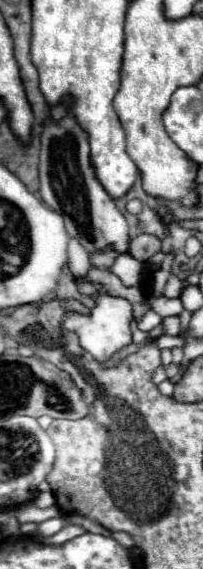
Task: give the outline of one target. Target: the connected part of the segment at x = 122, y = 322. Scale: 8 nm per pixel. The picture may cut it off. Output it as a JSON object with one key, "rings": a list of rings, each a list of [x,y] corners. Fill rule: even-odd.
{"rings":[[[78,277],[76,279],[78,291],[86,297],[94,299],[94,307],[90,309],[90,313],[76,313],[76,311],[68,311],[60,323],[60,327],[64,331],[72,331],[78,335],[80,347],[90,353],[96,361],[106,363],[110,361],[120,349],[128,347],[132,343],[132,327],[130,323],[134,321],[134,307],[128,299],[124,297],[114,297],[110,295],[102,283],[94,283],[88,277]]]}

